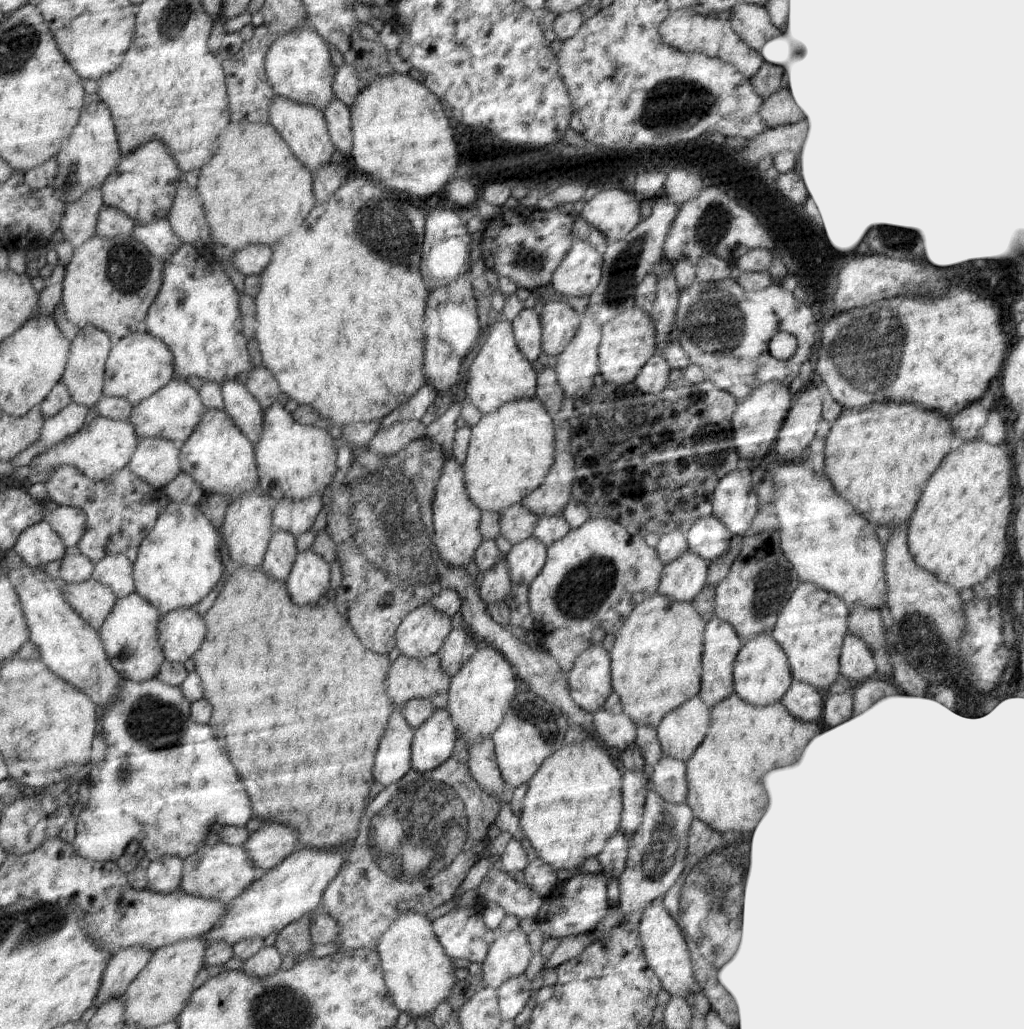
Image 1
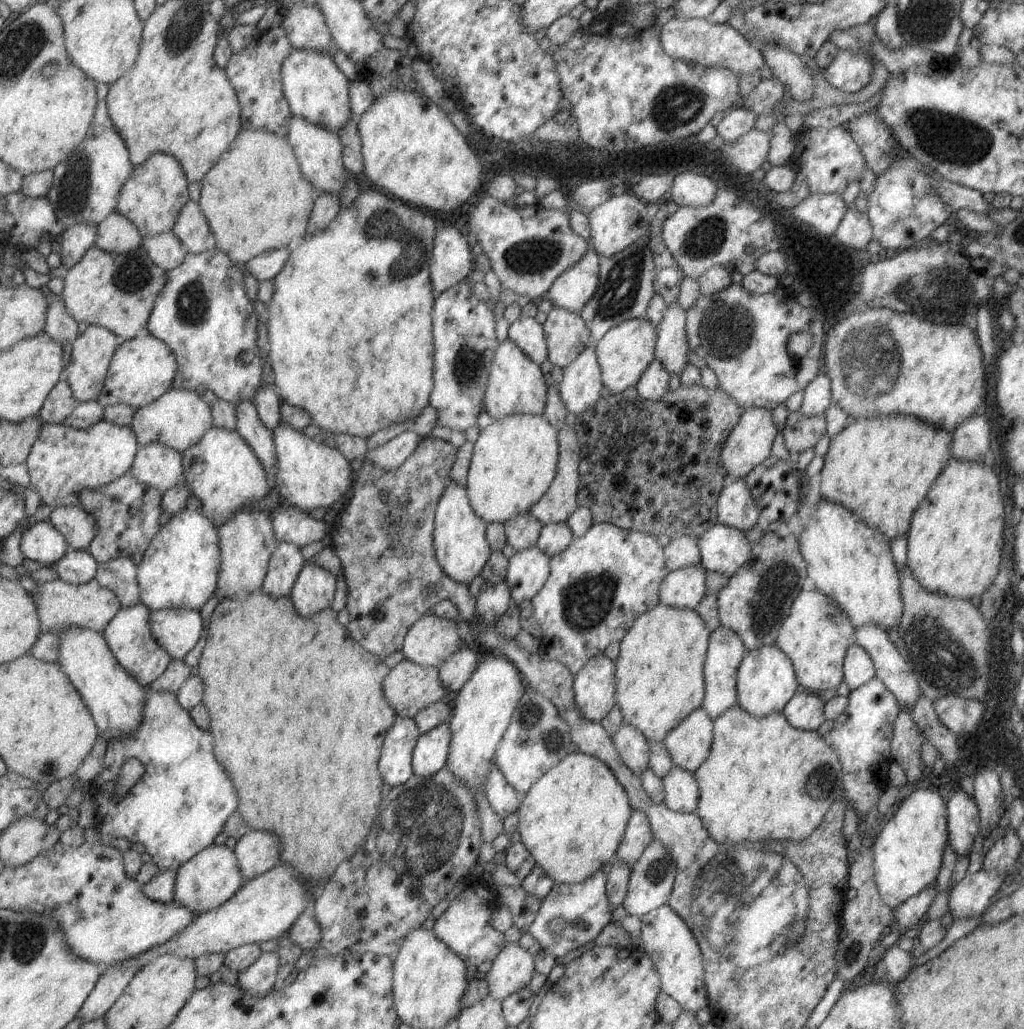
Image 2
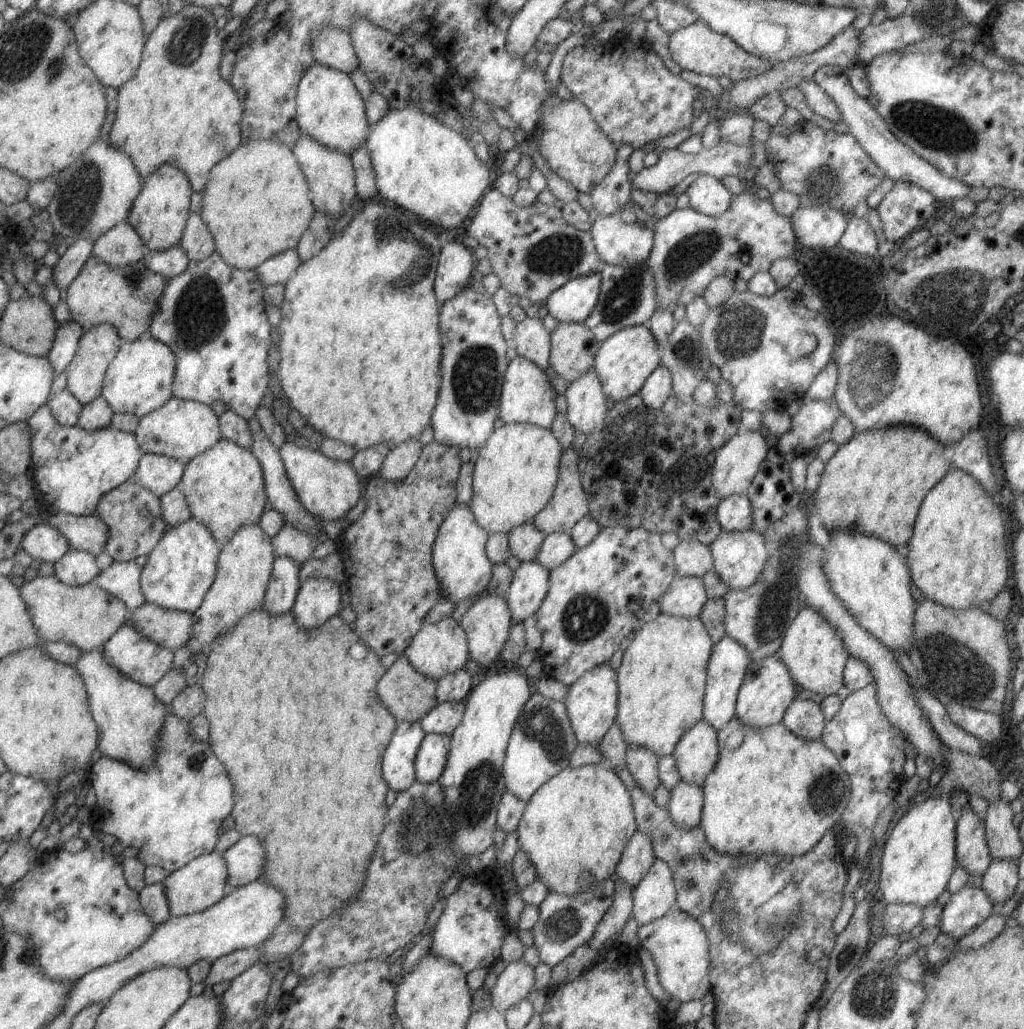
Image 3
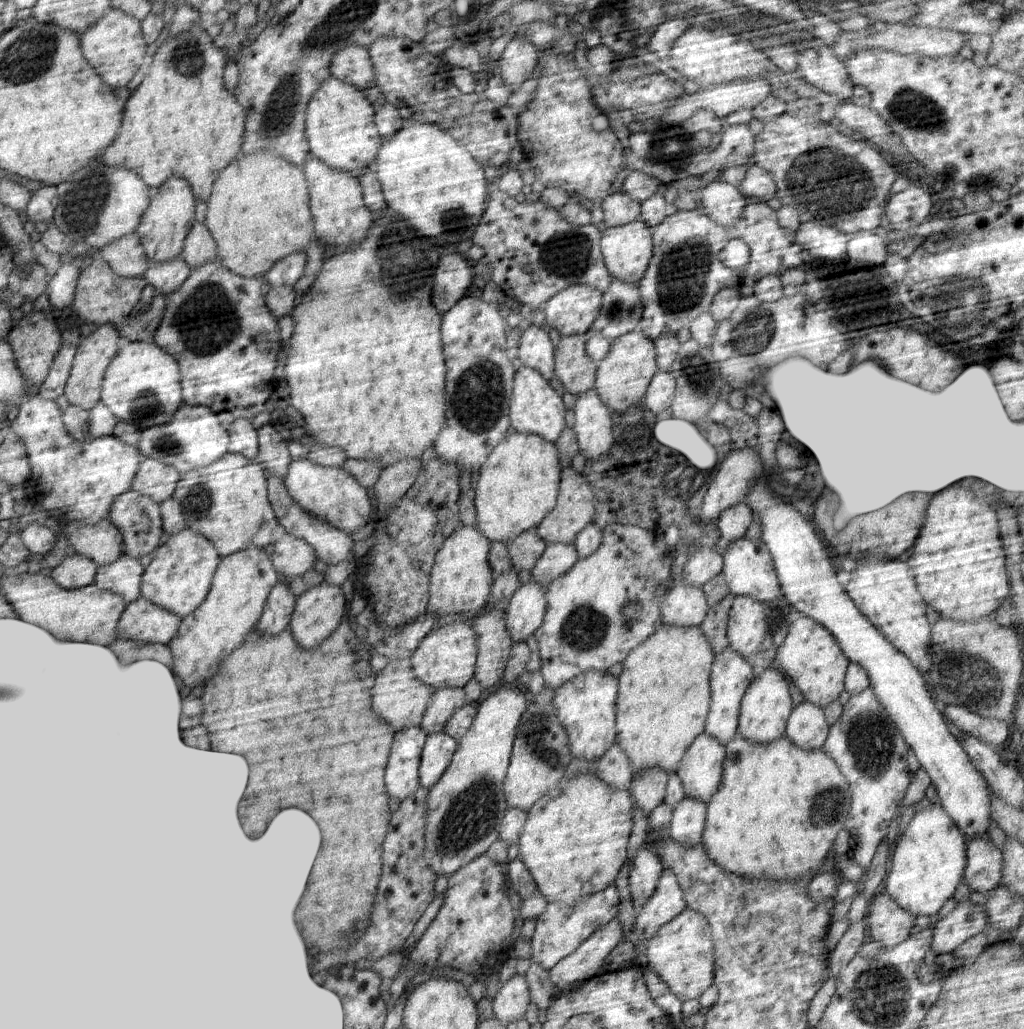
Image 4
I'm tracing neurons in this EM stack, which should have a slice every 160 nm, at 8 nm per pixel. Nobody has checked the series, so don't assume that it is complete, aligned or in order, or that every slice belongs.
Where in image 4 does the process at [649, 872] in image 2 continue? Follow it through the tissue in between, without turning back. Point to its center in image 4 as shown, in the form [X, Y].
[668, 900]

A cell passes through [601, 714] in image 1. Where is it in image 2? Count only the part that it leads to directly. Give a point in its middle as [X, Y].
[633, 749]

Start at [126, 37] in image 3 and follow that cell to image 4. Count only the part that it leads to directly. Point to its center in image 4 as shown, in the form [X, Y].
[115, 46]

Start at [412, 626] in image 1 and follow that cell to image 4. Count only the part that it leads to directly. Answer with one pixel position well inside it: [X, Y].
[446, 659]

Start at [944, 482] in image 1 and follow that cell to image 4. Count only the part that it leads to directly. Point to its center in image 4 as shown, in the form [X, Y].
[959, 564]

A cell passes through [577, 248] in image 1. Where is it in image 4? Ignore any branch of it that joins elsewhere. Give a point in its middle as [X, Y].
[570, 312]

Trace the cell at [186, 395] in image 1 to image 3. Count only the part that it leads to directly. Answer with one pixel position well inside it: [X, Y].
[182, 429]

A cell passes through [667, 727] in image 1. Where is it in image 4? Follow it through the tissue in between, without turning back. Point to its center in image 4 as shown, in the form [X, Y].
[701, 770]

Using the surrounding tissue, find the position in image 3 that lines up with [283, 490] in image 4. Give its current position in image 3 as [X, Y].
[283, 490]

